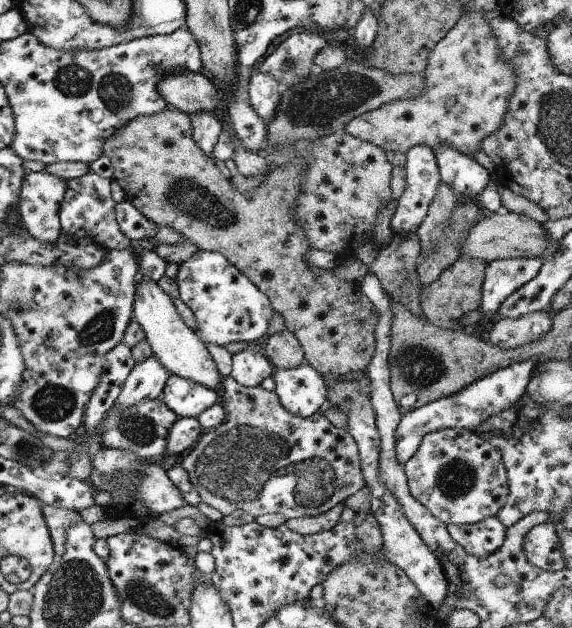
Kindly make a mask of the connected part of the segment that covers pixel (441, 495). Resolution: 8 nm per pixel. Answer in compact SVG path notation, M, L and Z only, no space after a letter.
M461 427L424 434L404 471L411 496L446 525L475 524L496 516L510 491L501 453L477 432Z

